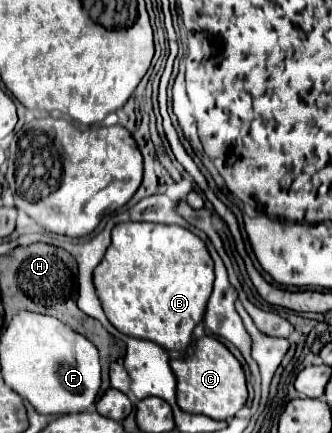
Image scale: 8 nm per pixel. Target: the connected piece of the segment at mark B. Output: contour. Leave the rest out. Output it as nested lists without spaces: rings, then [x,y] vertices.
[[[123,222],[111,232],[111,246],[93,272],[93,286],[103,304],[107,320],[121,332],[133,338],[143,338],[159,344],[165,350],[185,350],[191,342],[191,332],[205,314],[205,304],[213,288],[213,260],[205,242],[181,226]]]

